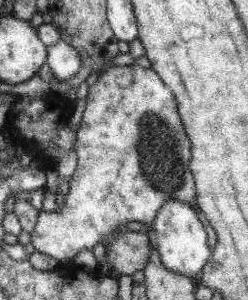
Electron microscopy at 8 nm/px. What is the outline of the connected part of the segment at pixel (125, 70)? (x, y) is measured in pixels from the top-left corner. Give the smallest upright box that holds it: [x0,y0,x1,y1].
[31,63,194,261]

